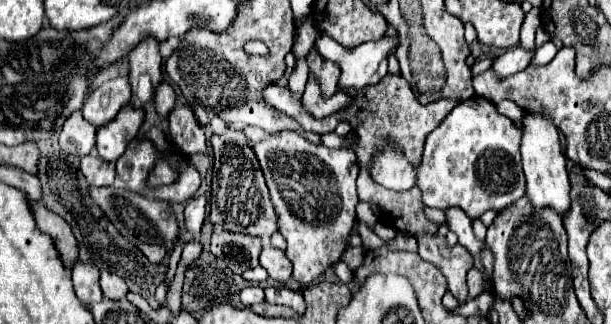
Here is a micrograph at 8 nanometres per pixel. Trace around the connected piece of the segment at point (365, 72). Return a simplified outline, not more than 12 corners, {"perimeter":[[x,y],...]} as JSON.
{"perimeter":[[325,32],[315,40],[341,66],[339,86],[365,88],[387,74],[399,34],[343,48]]}

